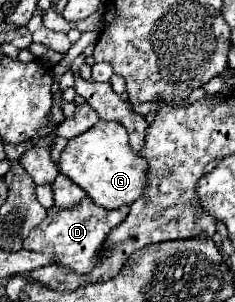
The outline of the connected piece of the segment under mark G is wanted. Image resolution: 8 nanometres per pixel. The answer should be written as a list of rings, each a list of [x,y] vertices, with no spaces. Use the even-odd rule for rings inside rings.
[[[100,120],[88,132],[68,142],[60,156],[60,172],[84,188],[94,204],[102,208],[120,208],[122,204],[132,204],[144,194],[148,160],[130,148],[128,132],[122,124]]]

